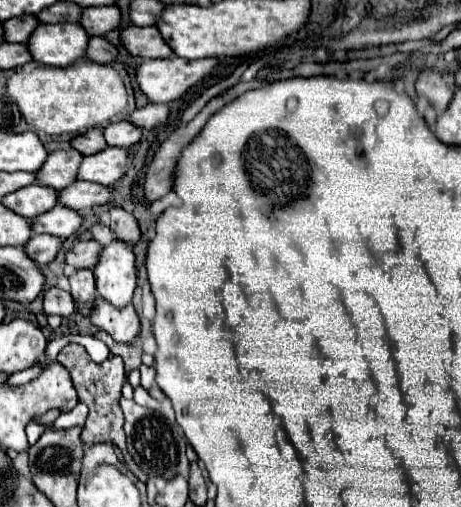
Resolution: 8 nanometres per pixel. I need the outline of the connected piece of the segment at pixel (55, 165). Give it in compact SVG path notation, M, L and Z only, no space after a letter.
M73 149L49 153L45 163L41 165L41 169L35 173L37 183L43 187L57 189L57 191L61 187L67 187L69 183L75 181L73 175L77 175L77 167L79 167L81 159L83 159L83 155Z

